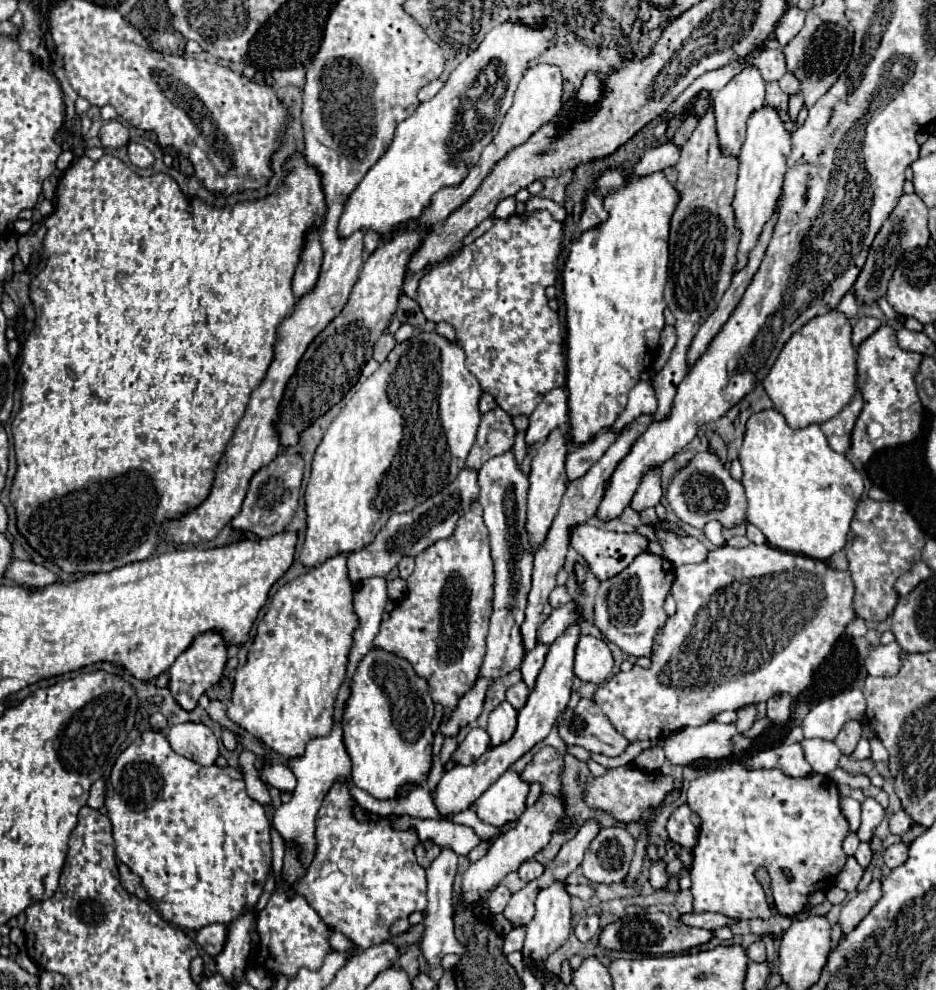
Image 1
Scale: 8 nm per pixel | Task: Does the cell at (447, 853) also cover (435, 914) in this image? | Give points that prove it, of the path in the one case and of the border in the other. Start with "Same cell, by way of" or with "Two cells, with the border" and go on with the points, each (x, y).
Same cell, by way of (441, 879), (441, 912)

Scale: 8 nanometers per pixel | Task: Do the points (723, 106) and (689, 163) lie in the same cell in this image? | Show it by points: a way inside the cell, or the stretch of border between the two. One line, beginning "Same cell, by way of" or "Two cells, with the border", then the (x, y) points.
Two cells, with the border (713, 111), (715, 114), (716, 128), (718, 131), (721, 147), (725, 151), (728, 151), (730, 154), (733, 154), (737, 157)

